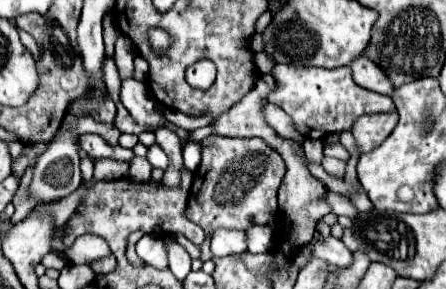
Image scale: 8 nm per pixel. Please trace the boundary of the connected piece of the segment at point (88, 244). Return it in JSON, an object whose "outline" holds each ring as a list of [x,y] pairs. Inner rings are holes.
{"outline":[[[53,233],[51,249],[65,253],[67,259],[73,263],[86,265],[99,260],[99,257],[107,257],[111,253],[107,243],[95,235],[82,235],[75,240],[73,247],[65,247],[63,241],[57,237],[57,233]]]}

